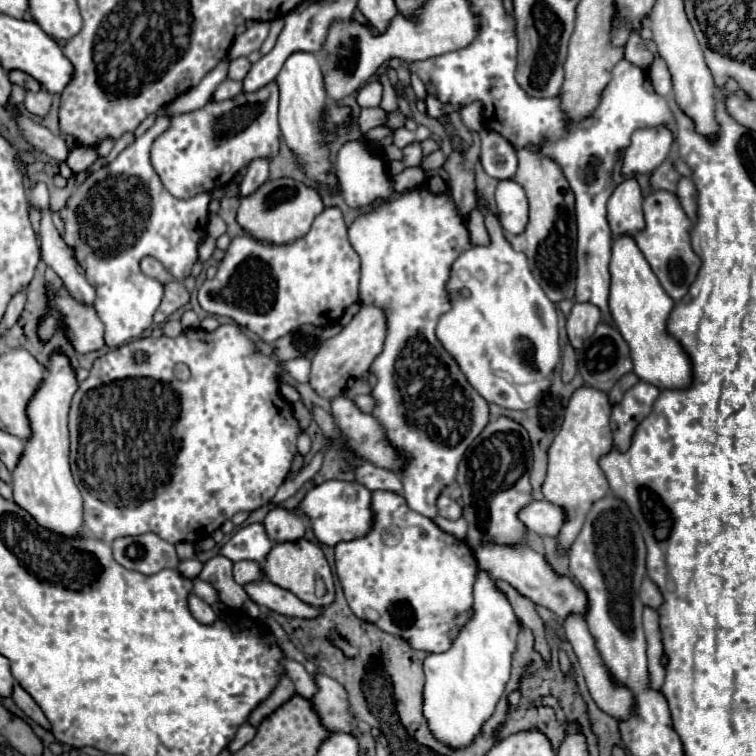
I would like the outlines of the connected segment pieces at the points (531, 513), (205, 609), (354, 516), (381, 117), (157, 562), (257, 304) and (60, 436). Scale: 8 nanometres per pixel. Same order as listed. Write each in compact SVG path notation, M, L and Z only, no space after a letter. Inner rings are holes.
M534 501L520 511L524 525L540 537L558 537L562 523L566 523L566 509L546 501Z
M190 593L188 603L190 603L192 615L194 615L202 625L210 625L210 623L214 623L214 621L218 619L216 613L214 613L214 609L212 609L208 603L204 603L200 597L196 597L194 593Z
M324 481L310 489L298 505L298 511L312 521L316 539L324 545L336 545L340 541L352 541L364 537L372 527L370 491L356 481Z
M372 107L372 109L362 109L360 117L358 117L358 125L360 129L366 133L370 131L372 127L378 127L378 125L386 125L388 121L388 113L382 109L382 107Z
M154 533L138 537L120 537L112 543L114 559L126 569L154 575L162 569L176 569L180 559L172 543L166 543Z
M326 207L310 231L294 243L262 243L250 233L234 237L216 277L198 289L198 301L204 311L230 317L260 339L274 343L306 323L336 325L342 313L360 301L358 279L360 259L348 241L342 211Z
M60 351L50 353L42 383L26 405L32 435L24 441L22 459L18 459L12 471L14 501L26 509L38 525L70 537L82 533L82 495L72 479L68 463L68 409L76 389L78 379L70 359Z

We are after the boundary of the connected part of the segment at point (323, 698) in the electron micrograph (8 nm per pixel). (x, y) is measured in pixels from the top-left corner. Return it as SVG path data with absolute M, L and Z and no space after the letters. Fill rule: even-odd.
M322 673L312 675L318 691L310 697L312 707L316 709L320 723L328 731L354 731L354 715L350 713L348 697L342 685Z

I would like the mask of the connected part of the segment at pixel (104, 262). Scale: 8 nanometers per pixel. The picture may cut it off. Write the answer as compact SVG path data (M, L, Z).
M222 59L222 63L218 63L198 87L172 101L166 117L158 117L136 143L126 147L114 161L94 171L60 211L66 227L64 241L86 271L88 283L96 287L98 295L94 307L106 327L108 347L128 343L132 337L146 331L162 303L164 285L142 273L140 261L144 257L158 259L176 281L184 281L190 275L192 265L198 261L198 245L206 237L212 195L200 193L188 201L172 197L150 165L150 145L168 129L172 115L200 109L212 99L218 83L228 79L228 63L230 59Z

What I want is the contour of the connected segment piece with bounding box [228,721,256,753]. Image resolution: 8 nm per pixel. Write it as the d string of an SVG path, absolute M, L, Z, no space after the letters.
M248 721L246 723L242 723L242 727L238 729L238 733L236 733L236 737L234 737L234 741L228 745L230 747L230 751L234 753L234 751L238 751L238 749L242 749L252 737L256 735L256 727L254 725L250 725Z

